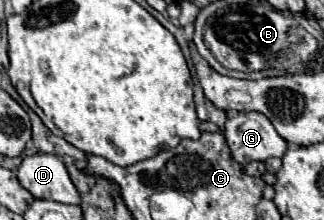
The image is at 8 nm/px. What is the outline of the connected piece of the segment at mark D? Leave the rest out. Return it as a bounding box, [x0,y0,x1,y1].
[18,154,80,204]

